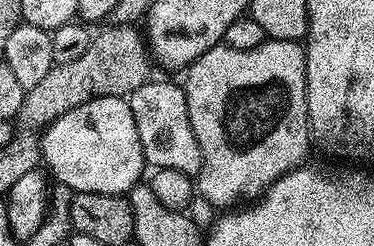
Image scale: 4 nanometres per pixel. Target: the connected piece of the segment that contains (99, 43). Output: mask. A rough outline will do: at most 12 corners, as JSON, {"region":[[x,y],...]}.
{"region":[[108,25],[85,56],[25,91],[17,119],[42,132],[89,100],[149,81],[135,26]]}

